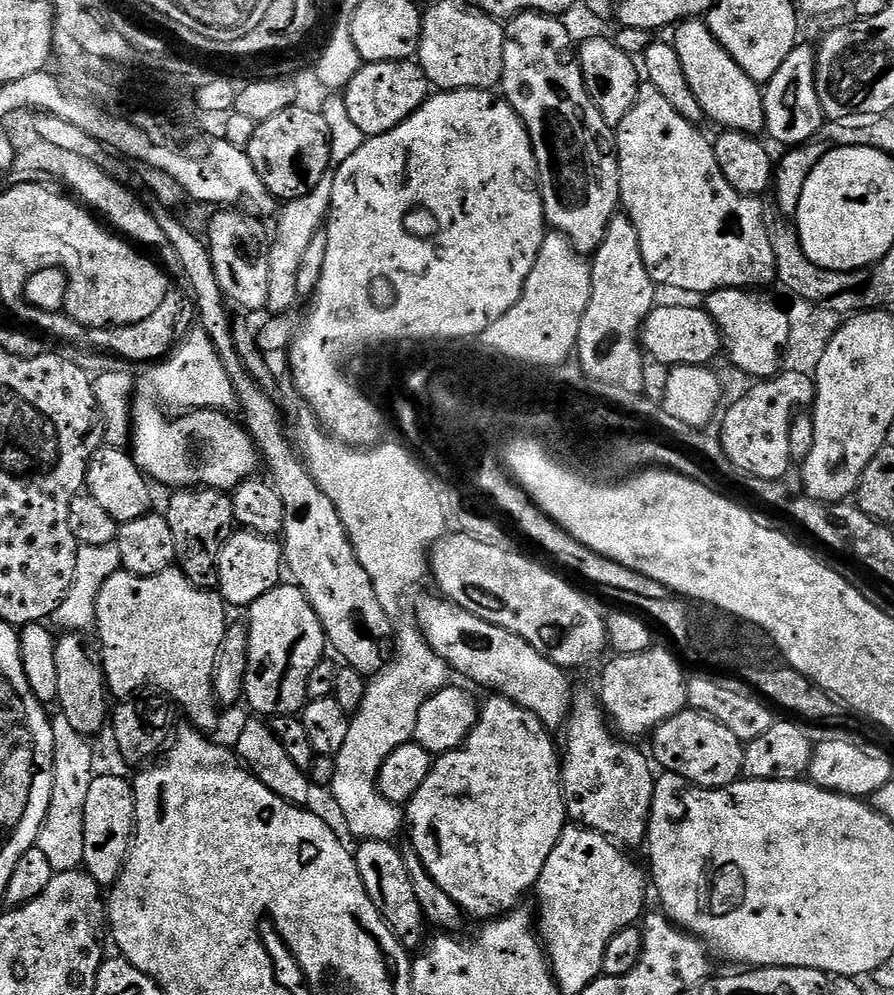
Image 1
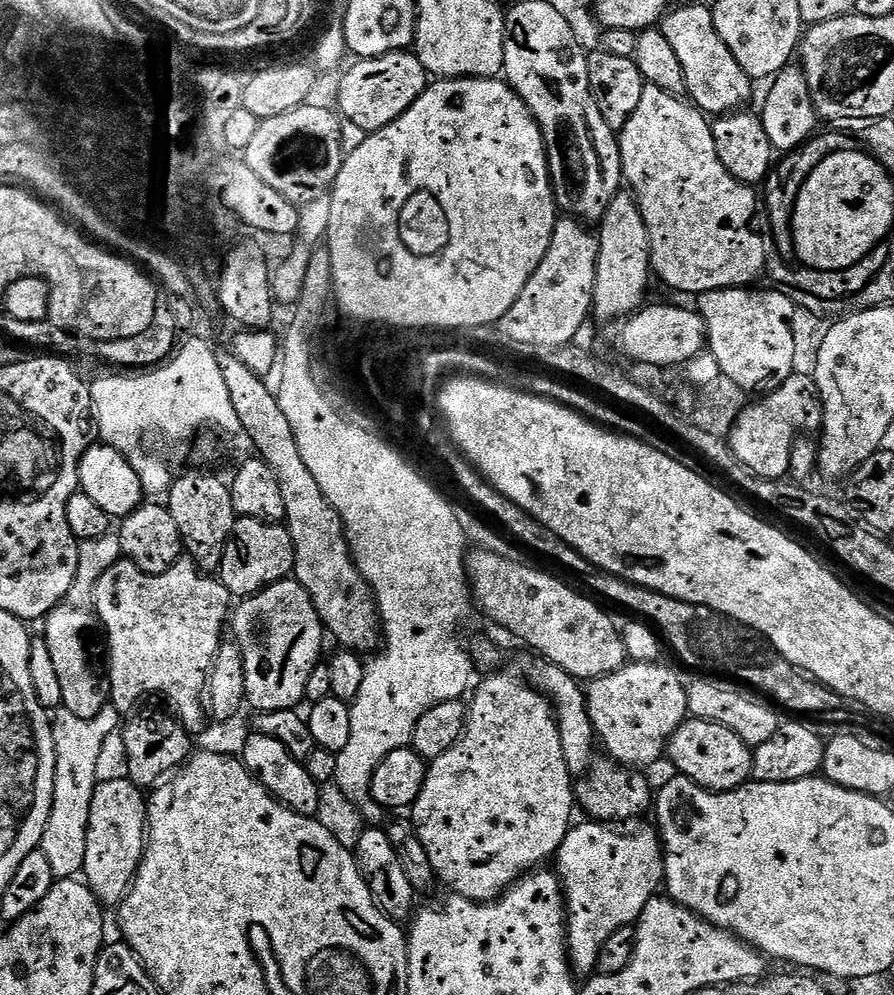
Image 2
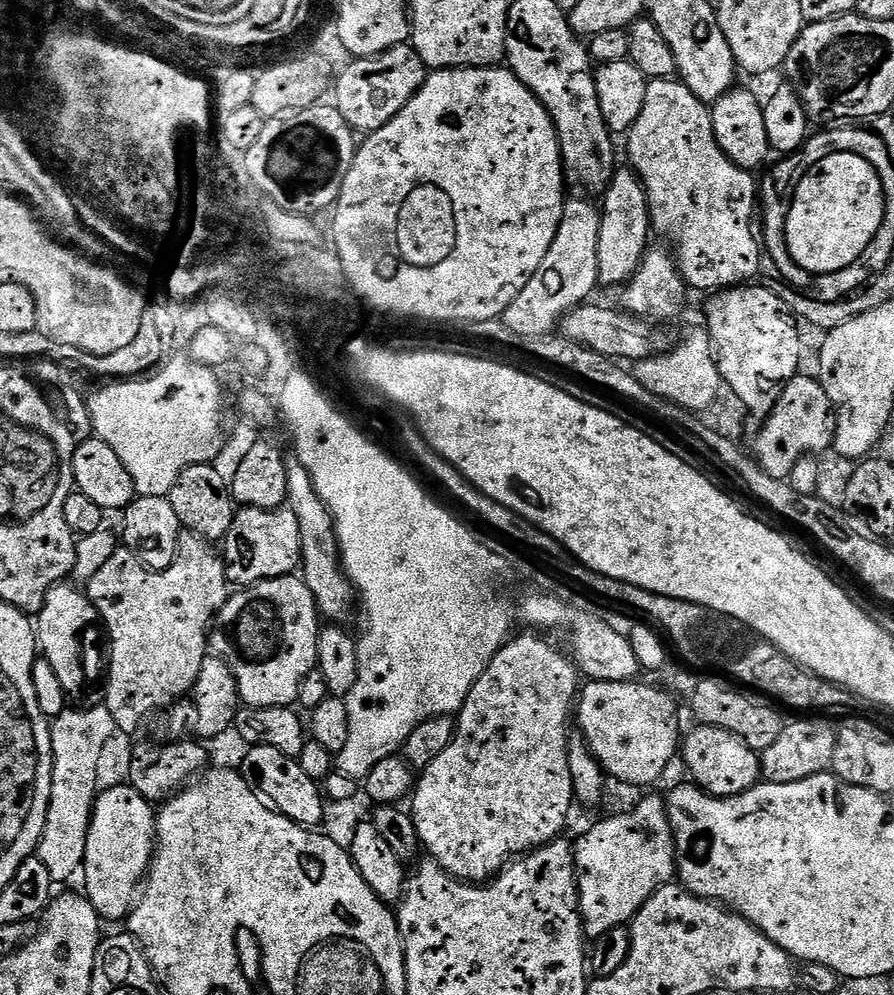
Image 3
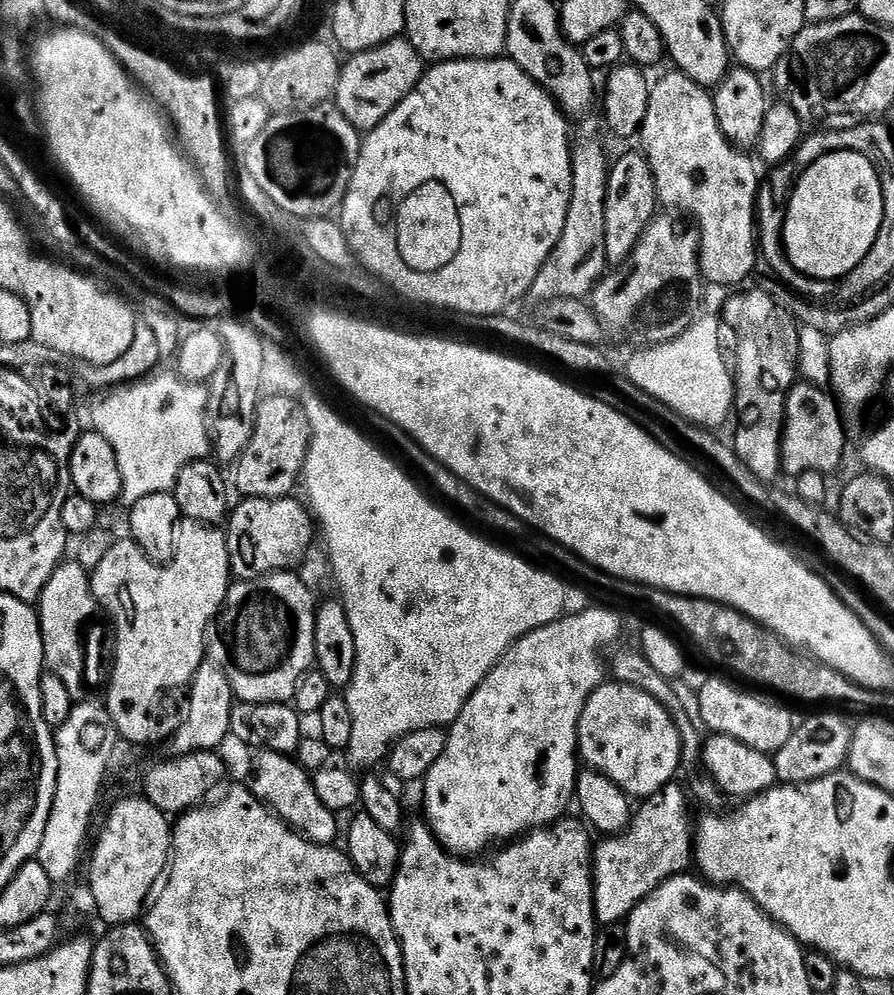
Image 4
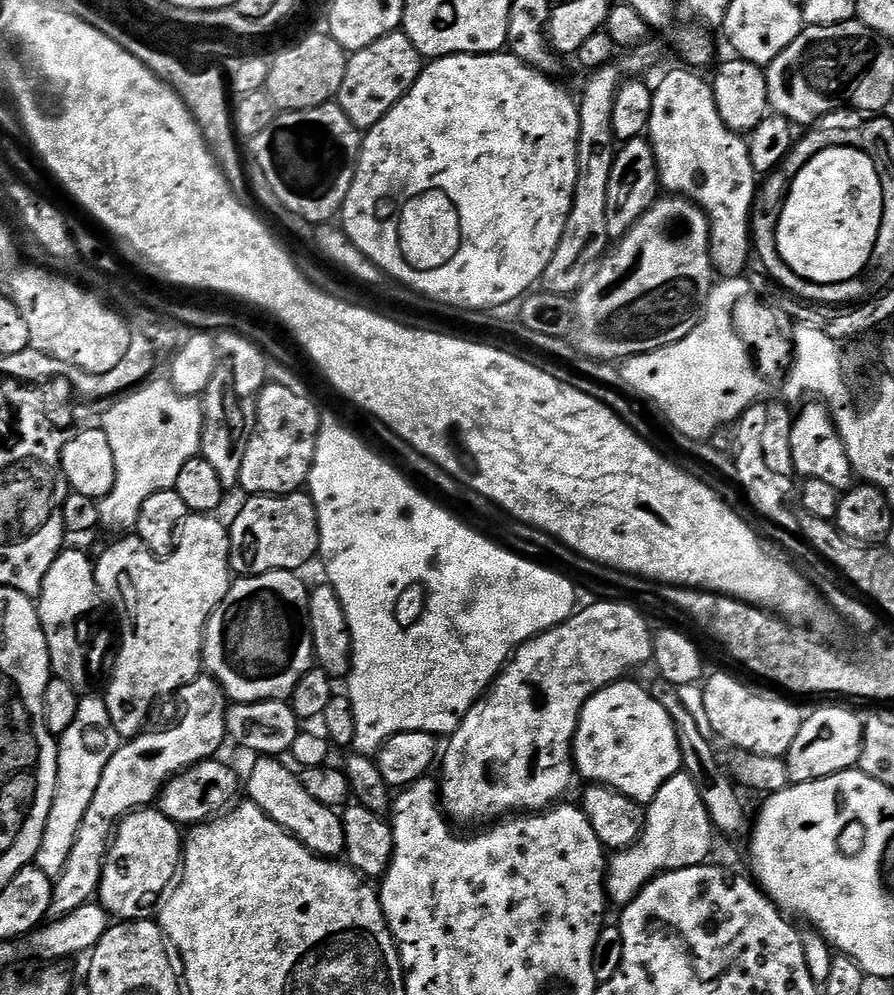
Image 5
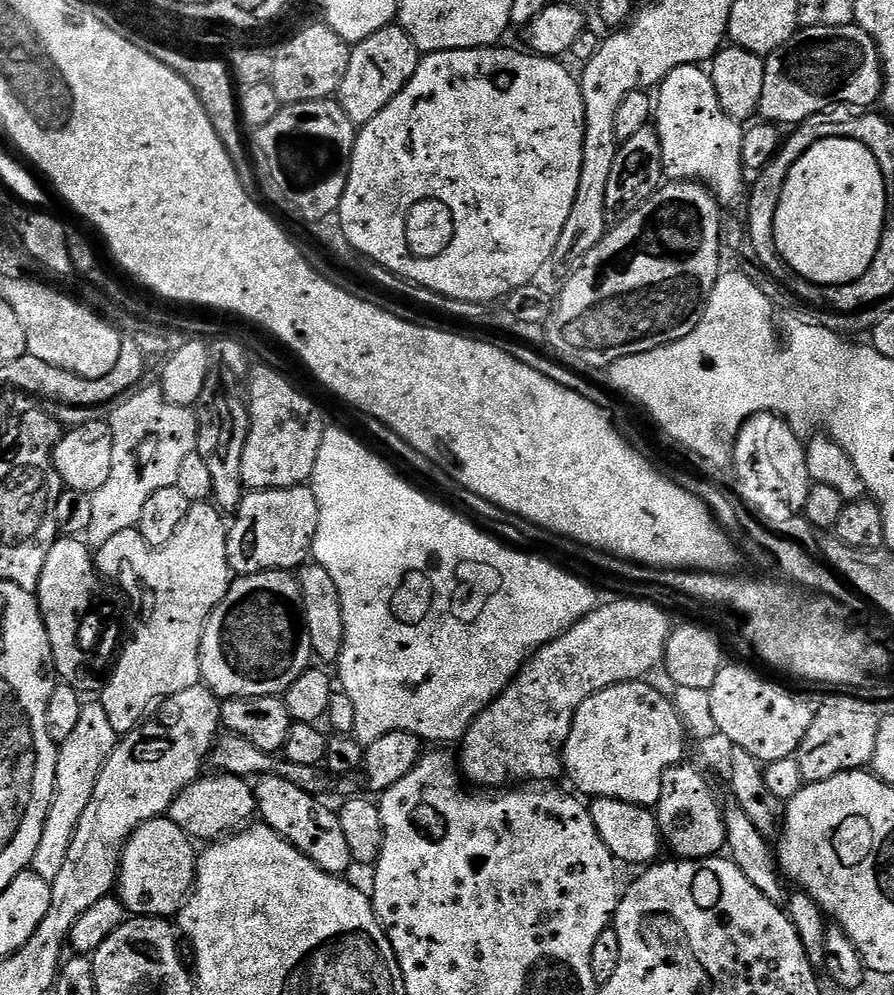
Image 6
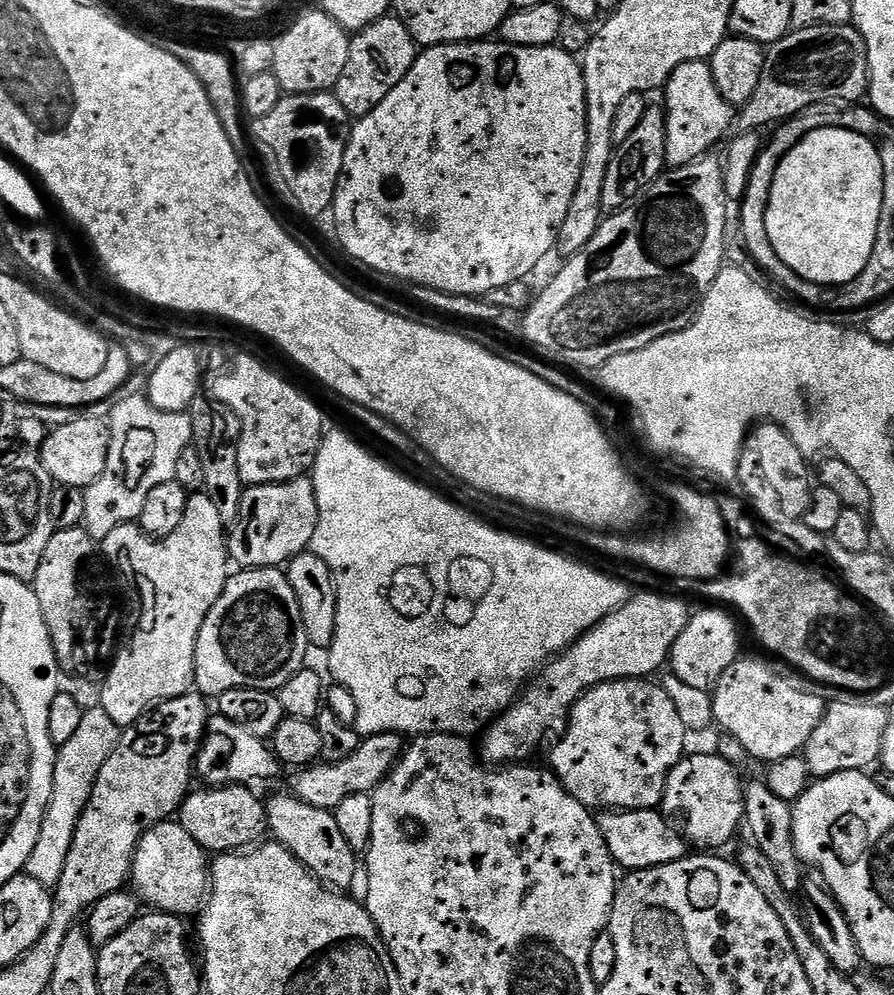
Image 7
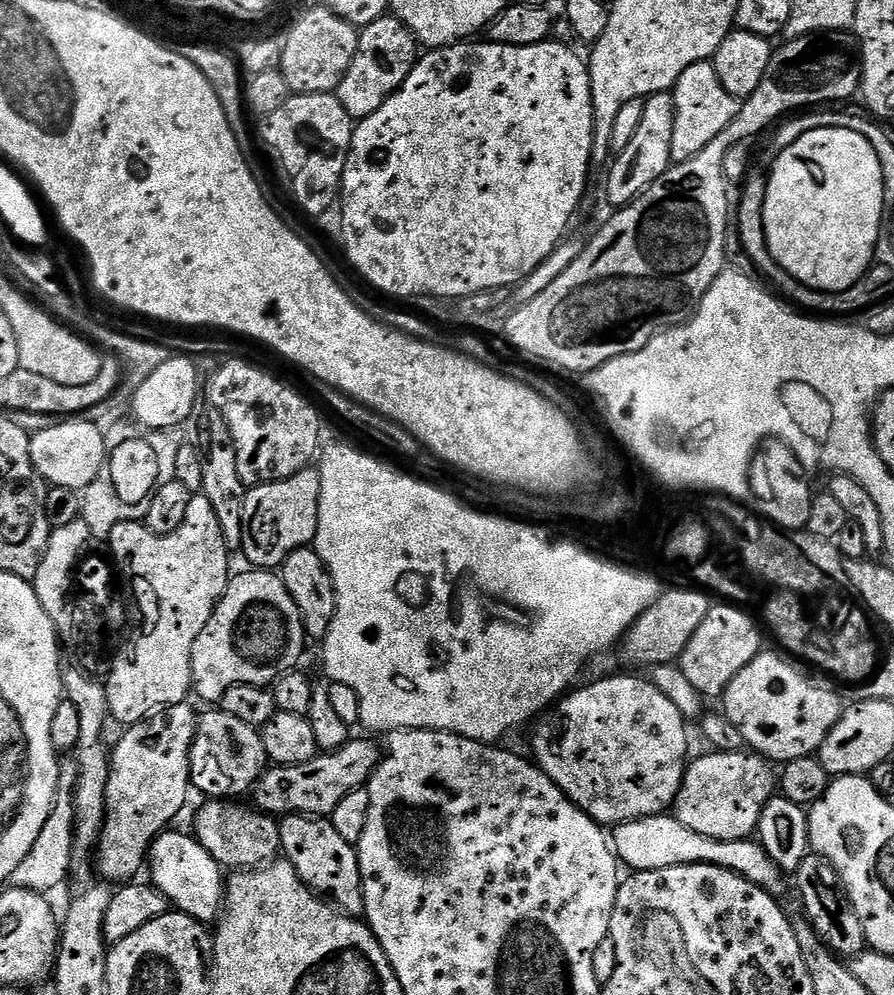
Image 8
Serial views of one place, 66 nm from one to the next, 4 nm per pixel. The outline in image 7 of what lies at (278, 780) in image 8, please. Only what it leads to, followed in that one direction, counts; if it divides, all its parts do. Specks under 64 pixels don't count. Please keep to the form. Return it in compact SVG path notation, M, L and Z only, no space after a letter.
M383 732L363 737L358 746L346 758L337 760L335 764L317 762L307 768L301 768L292 780L291 795L297 796L302 802L310 802L310 806L335 810L342 798L350 798L350 794L369 794L387 778L389 772L404 754L406 740L399 732Z

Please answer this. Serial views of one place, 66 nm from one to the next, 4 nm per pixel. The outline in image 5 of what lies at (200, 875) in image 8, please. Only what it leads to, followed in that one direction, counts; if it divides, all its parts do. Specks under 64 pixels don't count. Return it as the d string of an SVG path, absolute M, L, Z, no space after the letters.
M152 806L130 813L116 825L108 846L108 856L104 859L98 893L98 903L105 908L109 917L117 921L147 920L157 911L158 901L169 891L182 867L182 832L181 836L180 832L181 829L177 824Z

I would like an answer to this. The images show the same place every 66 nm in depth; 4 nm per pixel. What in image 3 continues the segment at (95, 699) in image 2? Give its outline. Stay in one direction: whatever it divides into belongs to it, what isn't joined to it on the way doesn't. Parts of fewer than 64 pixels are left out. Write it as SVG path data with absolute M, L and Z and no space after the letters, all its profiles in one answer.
M72 582L55 584L50 594L46 594L46 602L34 620L39 655L50 662L58 682L62 682L62 690L72 698L84 688L84 652L80 649L80 635L98 620L97 610L87 591L80 589L79 592L75 586Z

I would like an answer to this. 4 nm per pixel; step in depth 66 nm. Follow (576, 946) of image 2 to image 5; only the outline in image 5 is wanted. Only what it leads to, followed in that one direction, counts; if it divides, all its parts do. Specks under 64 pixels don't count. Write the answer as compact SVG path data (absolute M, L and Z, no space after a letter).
M678 771L654 794L654 798L644 813L644 829L639 841L629 848L622 848L611 853L608 862L606 891L613 905L623 906L634 902L638 894L656 876L663 872L686 870L690 866L709 863L712 852L714 829L712 819L698 794L698 786L690 774Z

